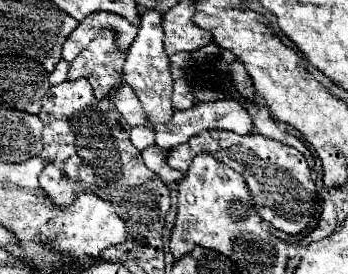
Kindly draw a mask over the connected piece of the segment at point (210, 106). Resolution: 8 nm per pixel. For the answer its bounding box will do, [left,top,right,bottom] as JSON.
[155,99,255,149]

